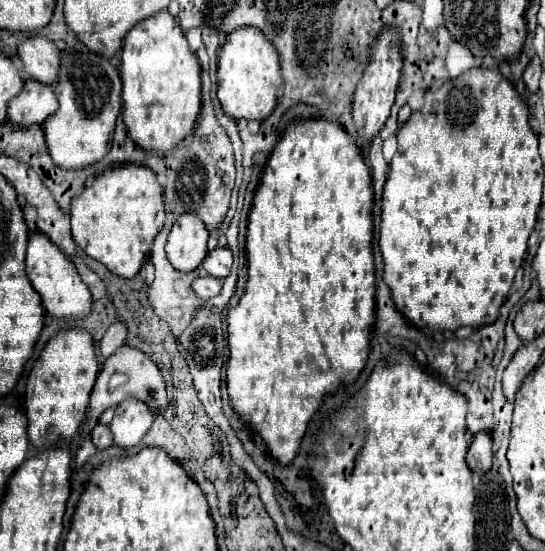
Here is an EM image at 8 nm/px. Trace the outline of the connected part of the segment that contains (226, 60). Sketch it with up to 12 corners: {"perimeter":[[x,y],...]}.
{"perimeter":[[256,27],[218,53],[218,99],[264,121],[282,83],[278,53]]}

